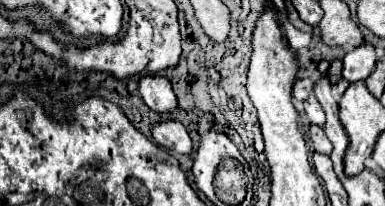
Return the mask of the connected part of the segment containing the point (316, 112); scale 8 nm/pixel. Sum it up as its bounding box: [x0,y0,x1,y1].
[304,96,324,126]

